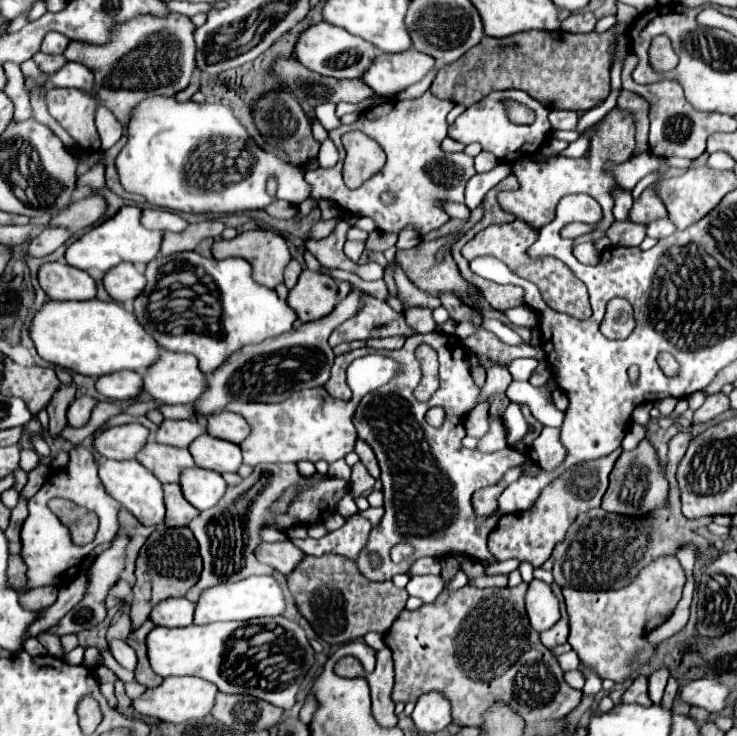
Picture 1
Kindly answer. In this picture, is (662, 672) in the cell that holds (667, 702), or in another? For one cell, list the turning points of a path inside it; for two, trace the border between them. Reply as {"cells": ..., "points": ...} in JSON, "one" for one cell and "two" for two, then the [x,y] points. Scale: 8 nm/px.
{"cells":"two","points":[[659,704],[661,704],[667,681],[671,676]]}

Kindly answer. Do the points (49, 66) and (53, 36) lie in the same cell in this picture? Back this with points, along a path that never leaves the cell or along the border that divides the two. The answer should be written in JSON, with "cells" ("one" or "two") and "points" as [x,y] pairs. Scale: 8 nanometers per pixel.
{"cells":"two","points":[[40,50],[43,53],[51,55],[63,54]]}

